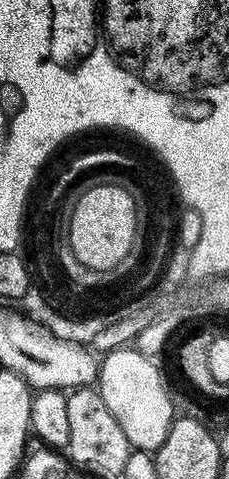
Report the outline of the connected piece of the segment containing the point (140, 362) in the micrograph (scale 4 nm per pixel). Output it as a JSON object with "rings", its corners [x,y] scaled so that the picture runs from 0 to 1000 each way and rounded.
{"rings":[[[528,722],[450,745],[428,787],[437,829],[480,848],[480,864],[515,873],[515,889],[598,944],[677,946],[725,923],[760,862],[716,785],[686,754],[576,722]]]}

